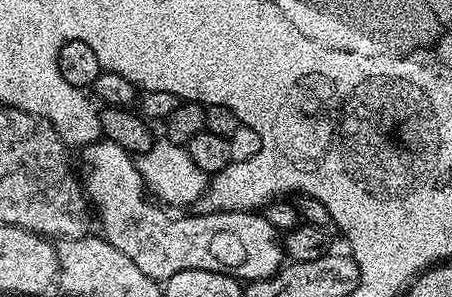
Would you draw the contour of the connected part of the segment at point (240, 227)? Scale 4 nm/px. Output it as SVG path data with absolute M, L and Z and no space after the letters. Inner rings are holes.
M98 141L82 148L81 155L81 182L97 216L98 226L99 223L103 226L102 238L111 243L113 249L121 249L121 253L125 253L125 257L129 257L129 261L133 261L133 265L137 265L137 269L141 269L141 273L151 279L165 281L173 277L173 273L185 273L185 269L205 269L227 273L240 281L254 281L276 275L280 267L284 266L284 240L280 230L270 223L266 214L255 211L209 211L198 213L192 219L170 219L165 213L167 211L149 198L131 152L121 149L121 145L116 143Z

